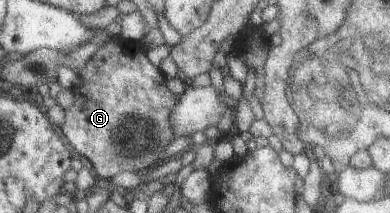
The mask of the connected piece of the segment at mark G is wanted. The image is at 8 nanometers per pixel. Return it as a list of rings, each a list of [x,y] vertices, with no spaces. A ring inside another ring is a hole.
[[[119,36],[109,38],[77,71],[79,82],[73,88],[73,104],[63,109],[65,117],[59,126],[61,136],[65,136],[77,155],[84,156],[91,163],[95,176],[107,181],[123,171],[132,174],[157,167],[163,163],[161,154],[164,148],[175,137],[169,124],[169,114],[180,96],[167,90],[164,75],[148,62],[145,50],[140,41],[124,40]]]

